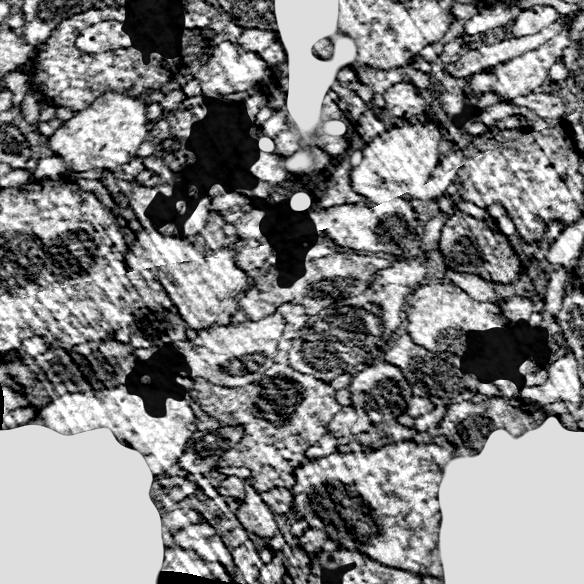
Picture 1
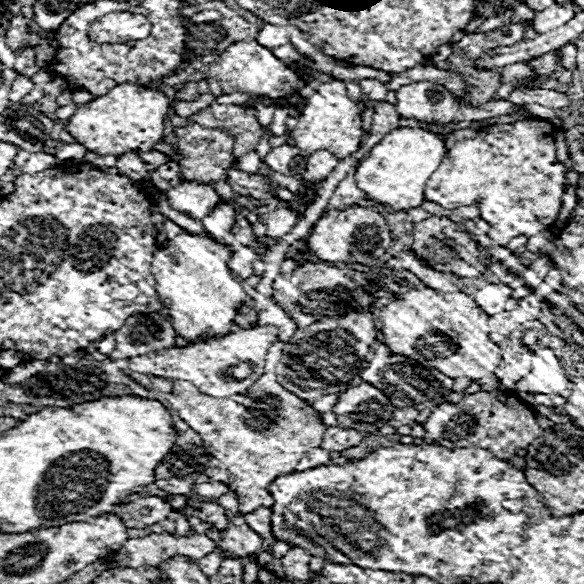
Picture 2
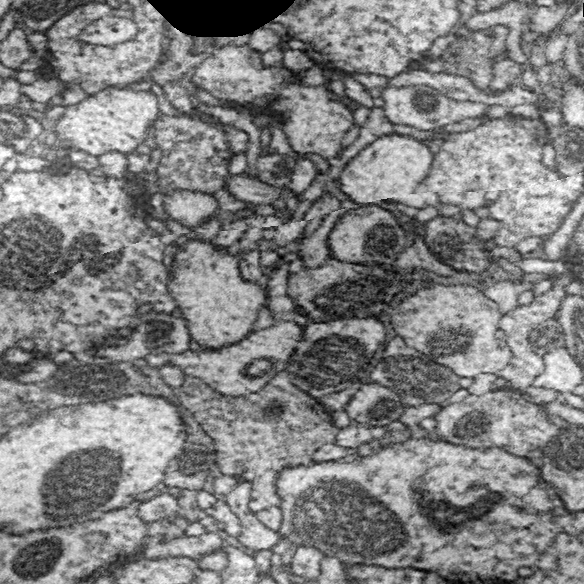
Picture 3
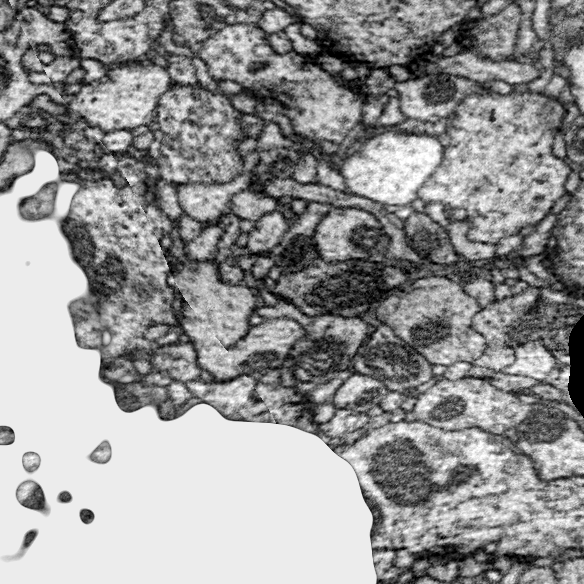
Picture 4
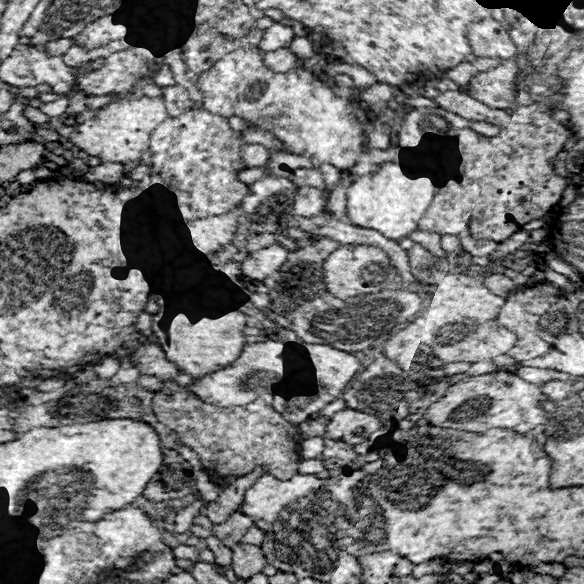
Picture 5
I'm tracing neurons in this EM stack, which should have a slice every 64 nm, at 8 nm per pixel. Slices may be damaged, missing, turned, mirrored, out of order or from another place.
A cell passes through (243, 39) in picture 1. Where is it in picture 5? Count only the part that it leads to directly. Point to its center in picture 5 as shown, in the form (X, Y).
(278, 36)

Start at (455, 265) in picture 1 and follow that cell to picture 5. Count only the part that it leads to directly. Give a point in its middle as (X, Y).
(426, 268)

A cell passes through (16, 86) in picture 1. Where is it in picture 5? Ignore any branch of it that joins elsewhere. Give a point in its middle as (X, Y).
(25, 67)

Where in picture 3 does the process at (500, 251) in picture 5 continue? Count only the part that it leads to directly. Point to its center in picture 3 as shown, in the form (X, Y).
(532, 243)

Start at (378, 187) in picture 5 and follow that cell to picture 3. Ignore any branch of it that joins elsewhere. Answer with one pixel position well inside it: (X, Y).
(383, 176)

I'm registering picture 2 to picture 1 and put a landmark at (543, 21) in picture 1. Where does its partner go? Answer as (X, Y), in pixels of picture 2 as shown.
(558, 21)

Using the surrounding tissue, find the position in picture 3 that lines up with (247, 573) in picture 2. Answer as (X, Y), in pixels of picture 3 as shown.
(259, 570)

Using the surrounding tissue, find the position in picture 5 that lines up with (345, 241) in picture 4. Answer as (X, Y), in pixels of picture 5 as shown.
(352, 275)

